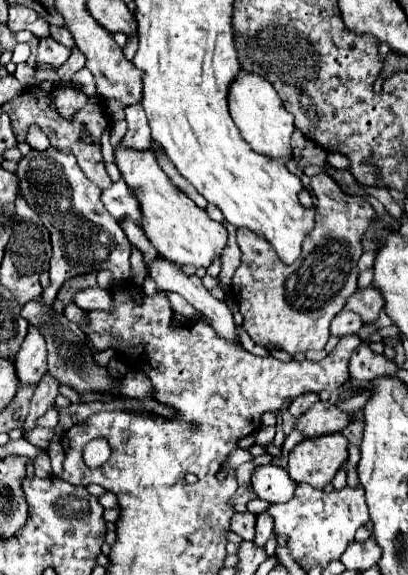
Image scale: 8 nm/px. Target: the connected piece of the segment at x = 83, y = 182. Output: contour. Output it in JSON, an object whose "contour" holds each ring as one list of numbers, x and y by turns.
{"contour":[[55,147,45,151,29,151,19,161,17,177,21,195,25,197,27,205,37,211,51,235,53,255,49,261,49,285,41,295,47,305,55,301,63,281,87,273,89,269,109,269,115,279,129,277,131,243,127,241,119,223,113,221,113,217,109,217,109,213,103,209,99,199,101,189,85,177,73,153,59,151]]}

